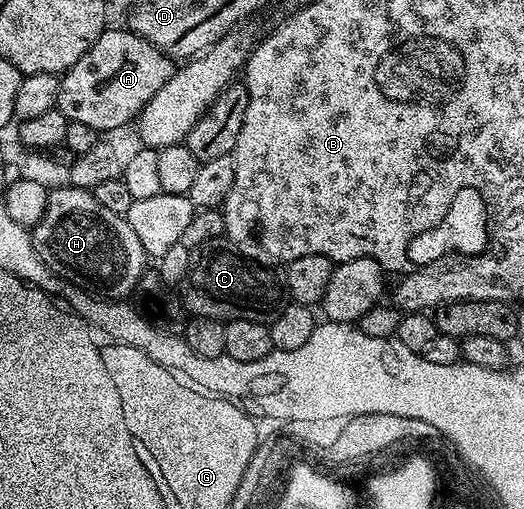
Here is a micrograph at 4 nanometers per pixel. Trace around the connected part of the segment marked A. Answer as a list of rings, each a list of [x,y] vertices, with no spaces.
[[[107,28],[81,59],[70,70],[60,75],[61,87],[56,109],[61,110],[63,116],[70,122],[87,124],[98,132],[117,130],[120,126],[127,125],[129,121],[130,125],[140,115],[143,107],[151,100],[151,96],[155,96],[155,92],[159,92],[159,88],[163,88],[163,84],[171,80],[174,69],[174,59],[159,48],[155,48],[155,44],[151,44],[128,28],[122,30]]]

